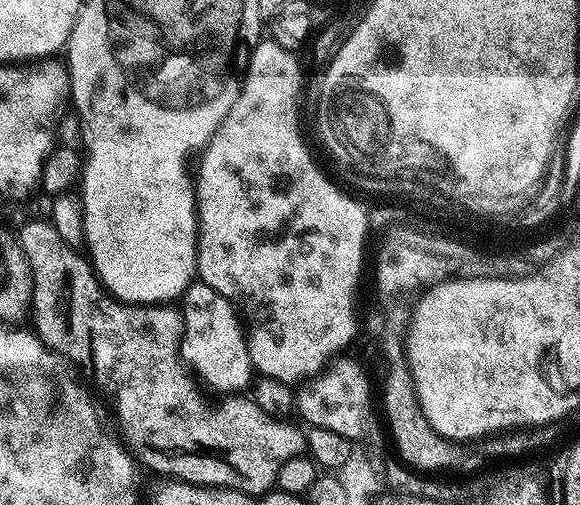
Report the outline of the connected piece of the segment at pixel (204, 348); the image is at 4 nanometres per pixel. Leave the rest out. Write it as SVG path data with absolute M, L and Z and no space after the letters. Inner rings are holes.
M193 281L181 296L181 314L183 316L183 334L181 336L181 354L192 372L204 384L216 387L219 393L239 393L243 386L253 379L253 368L247 337L241 316L235 306L217 289L201 281Z

